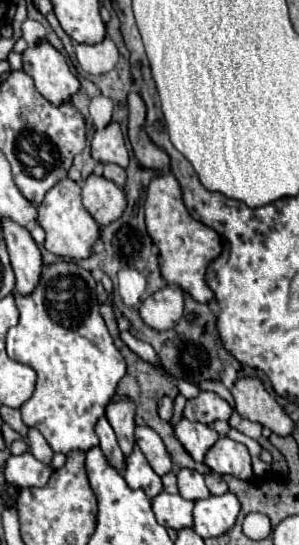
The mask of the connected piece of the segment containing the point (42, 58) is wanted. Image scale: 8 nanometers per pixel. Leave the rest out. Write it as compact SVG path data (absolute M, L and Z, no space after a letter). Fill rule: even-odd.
M40 41L22 53L24 71L34 79L36 89L52 105L64 105L78 93L80 81L72 75L66 59L48 43Z

